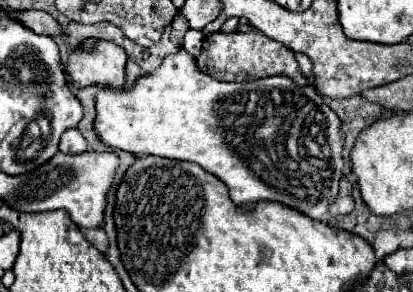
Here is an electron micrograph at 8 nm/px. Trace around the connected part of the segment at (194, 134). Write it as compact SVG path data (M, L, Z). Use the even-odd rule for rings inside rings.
M181 49L149 75L141 75L125 89L101 89L95 95L97 117L93 131L101 143L113 149L129 151L137 157L159 155L177 161L193 161L205 171L219 177L237 205L255 201L279 201L311 219L325 219L329 203L335 199L341 181L341 123L339 117L323 103L313 85L297 87L285 75L265 77L245 83L213 79L197 69L195 59Z

